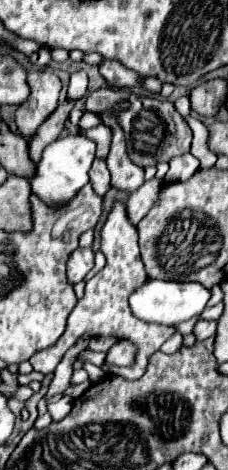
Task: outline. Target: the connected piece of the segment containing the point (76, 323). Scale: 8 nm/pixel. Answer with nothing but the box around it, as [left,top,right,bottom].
[30,202,176,380]

